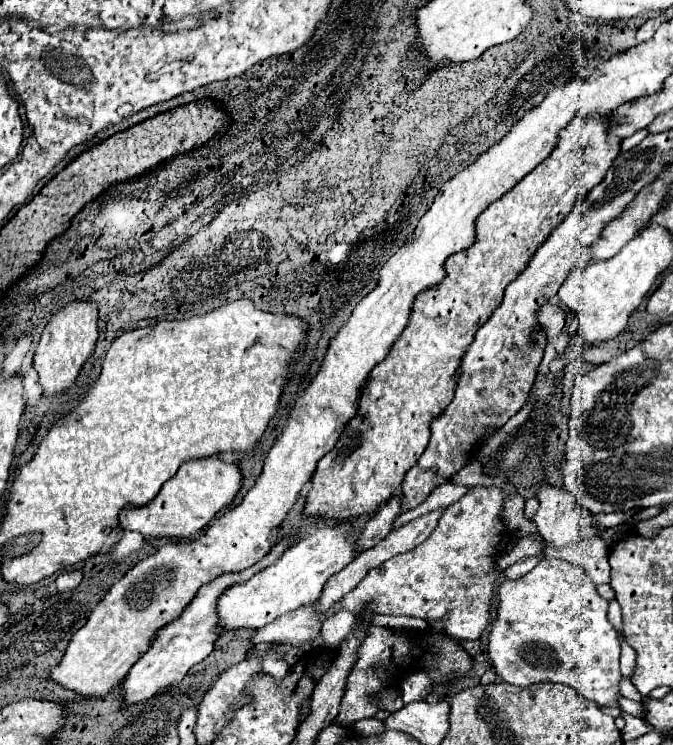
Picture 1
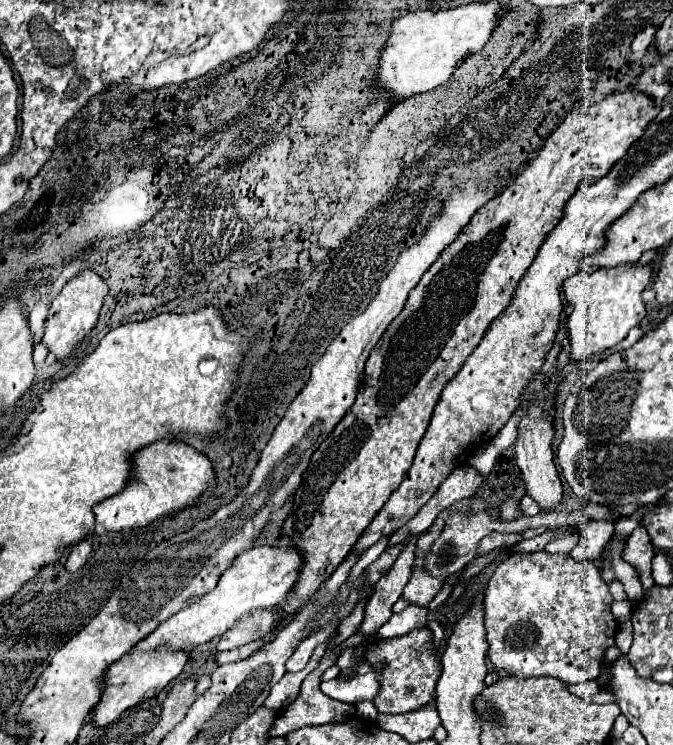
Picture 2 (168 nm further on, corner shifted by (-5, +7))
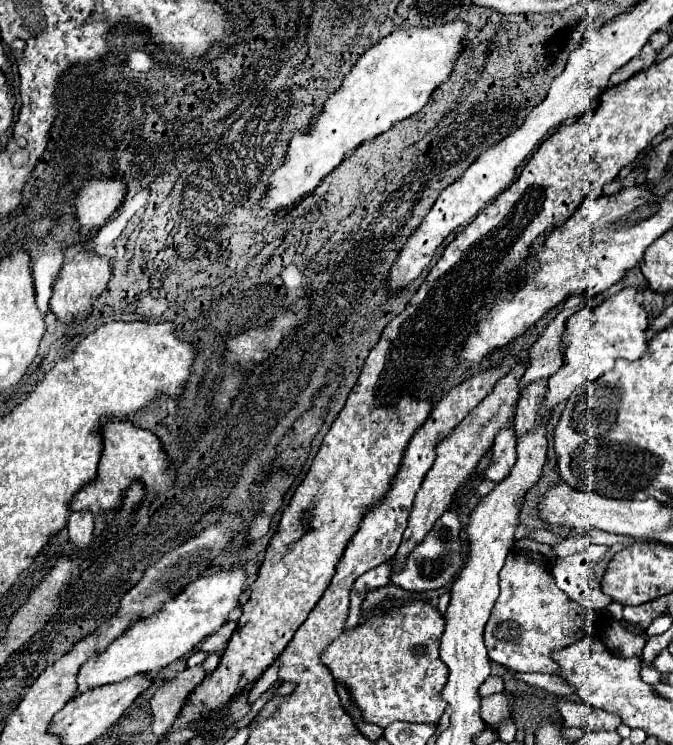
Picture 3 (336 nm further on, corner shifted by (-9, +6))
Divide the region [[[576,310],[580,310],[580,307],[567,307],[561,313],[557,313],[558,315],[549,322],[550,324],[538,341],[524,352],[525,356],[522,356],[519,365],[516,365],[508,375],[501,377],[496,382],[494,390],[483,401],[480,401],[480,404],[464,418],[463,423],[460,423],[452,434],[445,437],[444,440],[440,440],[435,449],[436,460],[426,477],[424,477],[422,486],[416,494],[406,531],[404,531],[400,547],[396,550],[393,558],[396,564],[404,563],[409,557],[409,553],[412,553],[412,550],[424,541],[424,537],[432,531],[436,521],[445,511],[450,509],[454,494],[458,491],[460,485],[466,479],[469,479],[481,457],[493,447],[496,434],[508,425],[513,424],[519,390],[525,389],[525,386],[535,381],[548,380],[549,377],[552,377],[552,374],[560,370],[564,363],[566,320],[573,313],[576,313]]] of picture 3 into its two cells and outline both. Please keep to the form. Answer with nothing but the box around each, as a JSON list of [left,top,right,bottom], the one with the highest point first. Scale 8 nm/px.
[[519,307,580,390],[393,356,527,564]]

